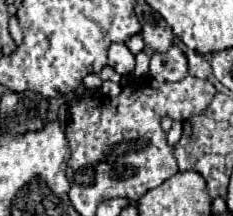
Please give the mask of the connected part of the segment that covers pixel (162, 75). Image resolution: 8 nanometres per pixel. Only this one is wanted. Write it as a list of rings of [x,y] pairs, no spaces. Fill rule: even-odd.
[[[173,46],[169,52],[153,54],[151,76],[159,82],[179,82],[187,76],[187,56],[181,48]]]

